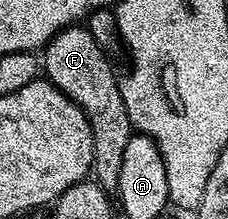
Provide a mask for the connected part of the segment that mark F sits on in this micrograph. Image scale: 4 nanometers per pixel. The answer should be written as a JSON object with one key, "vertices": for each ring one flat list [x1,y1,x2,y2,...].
{"vertices":[[76,23,68,28,61,28,50,39,49,44,44,49,46,57,44,55,41,57,40,64,44,69,45,79,49,80,51,84,55,84,72,102,76,102,80,106,80,110,84,110,84,114,90,123,92,142,94,143,93,179,107,194,114,194,118,191,120,165,124,162,124,150,128,147,132,129,128,110,124,106,120,76,114,73,114,68,110,65,110,60,106,57,106,54,108,54,107,49,94,39,88,28,81,23]]}

